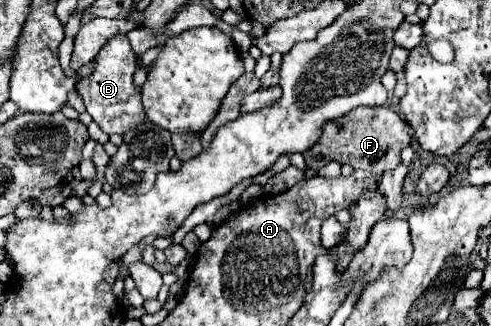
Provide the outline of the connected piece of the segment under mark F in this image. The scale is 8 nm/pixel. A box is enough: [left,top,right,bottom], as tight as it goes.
[304,106,410,176]

